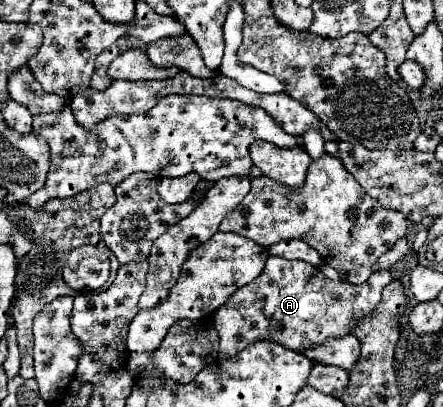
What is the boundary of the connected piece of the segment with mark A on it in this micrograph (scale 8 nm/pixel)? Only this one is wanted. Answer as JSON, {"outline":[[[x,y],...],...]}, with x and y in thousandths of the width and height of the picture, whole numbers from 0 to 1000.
{"outline":[[[607,631],[598,646],[598,661],[589,666],[585,681],[576,681],[558,705],[544,705],[512,735],[503,754],[490,759],[485,769],[485,808],[494,813],[494,877],[517,882],[526,872],[540,872],[553,853],[567,843],[598,833],[598,838],[621,838],[639,853],[652,853],[670,867],[693,862],[702,848],[720,848],[738,833],[765,833],[774,823],[788,823],[801,813],[815,784],[837,779],[842,759],[860,740],[860,715],[865,705],[883,690],[878,666],[856,666],[828,686],[828,695],[815,700],[792,700],[783,690],[747,690],[738,686],[716,656],[688,646],[688,641],[652,641],[652,636],[630,636],[630,631]]]}

